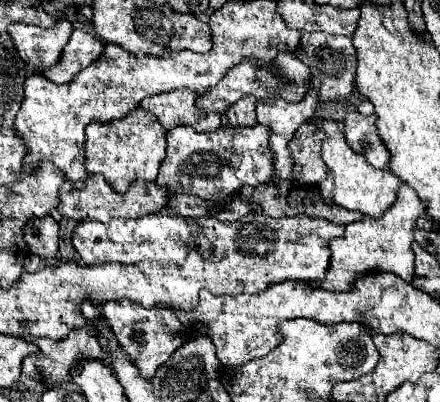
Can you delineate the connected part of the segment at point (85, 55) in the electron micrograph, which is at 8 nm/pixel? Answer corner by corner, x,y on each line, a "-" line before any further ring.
74,29
70,35
70,41
64,47
64,53
60,53
60,61
52,65
52,69
44,69
44,77
54,83
68,83
76,73
80,73
84,67
88,67
92,61
96,61
104,51
104,43
96,39
94,35

